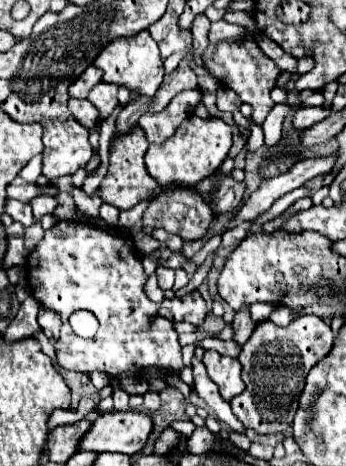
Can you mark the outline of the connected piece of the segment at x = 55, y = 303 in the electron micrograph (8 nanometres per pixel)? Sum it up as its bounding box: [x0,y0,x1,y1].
[25,221,183,377]

